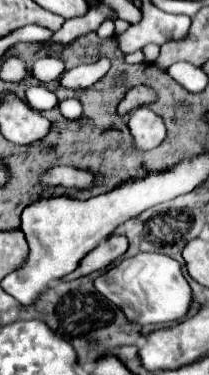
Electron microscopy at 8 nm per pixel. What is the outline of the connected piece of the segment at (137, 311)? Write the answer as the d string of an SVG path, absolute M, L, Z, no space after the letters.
M137 253L127 257L95 277L95 289L117 305L125 317L139 325L171 325L181 321L191 301L191 287L181 275L175 259L163 253Z

